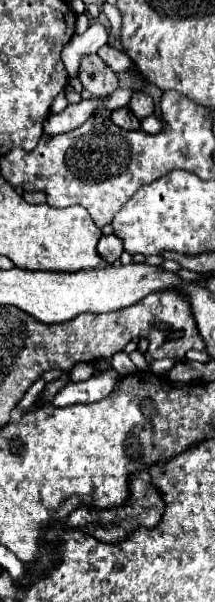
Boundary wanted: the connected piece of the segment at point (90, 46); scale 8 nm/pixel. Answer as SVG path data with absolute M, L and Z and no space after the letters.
M92 23L86 33L82 35L74 35L70 39L70 43L62 49L62 61L66 65L68 77L76 77L78 75L78 65L82 61L82 57L96 53L102 45L106 45L106 29L100 23Z

